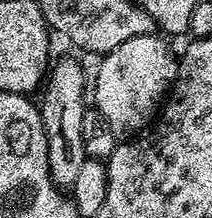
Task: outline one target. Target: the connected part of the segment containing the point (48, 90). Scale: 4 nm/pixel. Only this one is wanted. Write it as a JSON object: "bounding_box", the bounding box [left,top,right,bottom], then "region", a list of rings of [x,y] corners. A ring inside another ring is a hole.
{"bounding_box":[38,58,90,188],"region":[[[60,58],[51,63],[50,73],[42,87],[44,99],[38,105],[42,124],[46,132],[48,148],[48,170],[53,180],[61,188],[71,188],[74,180],[78,180],[78,172],[88,159],[86,144],[82,141],[82,120],[90,109],[90,89],[80,67],[80,58]]]}

